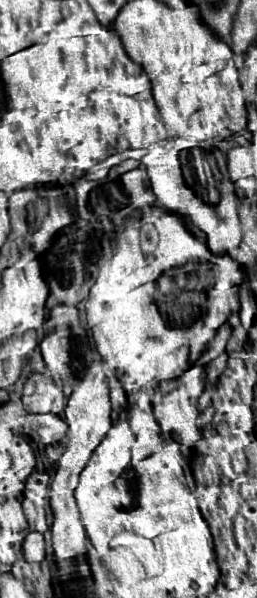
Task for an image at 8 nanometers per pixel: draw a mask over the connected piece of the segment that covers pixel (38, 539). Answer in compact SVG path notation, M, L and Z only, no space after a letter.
M32 530L26 540L24 540L24 558L28 562L42 562L46 556L46 544L44 544L44 534Z

